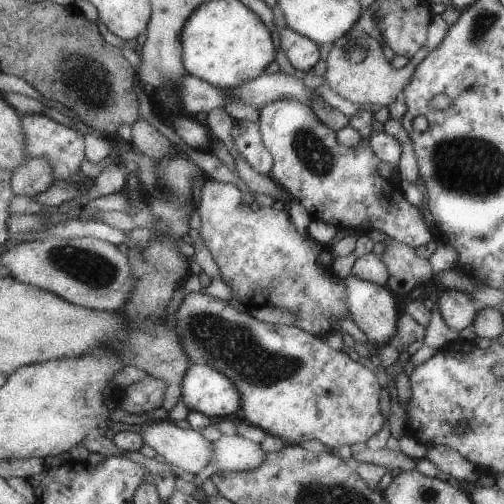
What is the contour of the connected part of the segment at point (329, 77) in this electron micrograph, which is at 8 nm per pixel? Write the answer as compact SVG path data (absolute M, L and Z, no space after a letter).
M355 24L347 34L332 42L327 53L324 80L332 92L353 104L380 104L387 107L391 102L405 98L403 88L409 84L413 70L410 59L399 69L393 67L385 60L379 39L370 37Z

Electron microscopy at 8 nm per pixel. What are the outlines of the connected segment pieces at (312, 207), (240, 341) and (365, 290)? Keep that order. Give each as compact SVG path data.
M283 98L265 104L258 108L258 118L261 140L272 156L272 167L268 175L279 186L285 188L291 198L303 206L312 220L331 224L337 229L353 230L357 236L362 233L367 234L371 230L379 230L395 242L406 244L414 249L431 240L428 224L421 210L405 199L395 183L378 174L376 166L379 158L369 148L369 136L372 131L371 112L361 110L349 116L348 126L355 129L361 137L359 144L354 148L339 144L335 138L336 132L321 123L311 108L296 100Z
M199 291L196 294L189 294L187 298L182 298L181 303L177 306L173 314L177 338L179 338L181 350L183 350L183 354L187 356L187 360L191 362L191 365L210 366L213 370L217 370L219 374L223 374L223 376L226 376L233 382L233 386L235 386L237 392L239 392L239 398L241 398L239 408L247 424L256 426L264 430L267 434L279 437L285 444L299 445L302 442L311 440L311 438L315 438L315 440L319 440L319 442L324 445L326 450L331 450L336 453L339 451L339 448L343 448L344 445L351 446L357 442L367 442L367 440L383 426L383 416L381 416L381 411L379 410L379 394L381 388L377 382L377 377L374 372L369 371L358 363L351 352L346 351L344 353L343 351L334 350L325 342L322 342L323 340L321 340L320 337L307 334L307 332L303 332L303 330L296 326L279 325L255 320L247 310L238 310L231 306L225 295L223 298L219 299L203 291Z
M350 274L343 278L343 284L345 284L345 304L347 304L349 319L365 334L369 343L375 344L376 347L389 345L391 338L395 338L397 334L397 319L401 313L397 310L394 294L387 286L375 286Z

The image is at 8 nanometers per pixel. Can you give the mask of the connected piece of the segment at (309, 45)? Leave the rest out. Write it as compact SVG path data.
M285 26L279 28L279 44L281 50L297 73L305 74L319 60L319 49L310 38Z

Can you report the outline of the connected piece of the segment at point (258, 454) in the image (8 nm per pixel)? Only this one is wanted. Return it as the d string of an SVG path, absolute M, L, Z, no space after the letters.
M222 435L213 441L213 458L211 462L196 474L196 482L202 483L213 472L229 470L253 470L265 462L265 452L259 444L251 442L239 435Z

